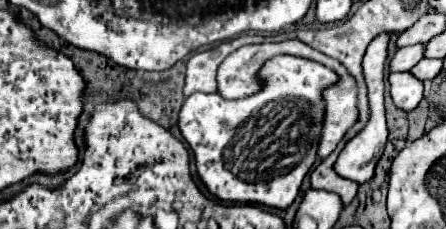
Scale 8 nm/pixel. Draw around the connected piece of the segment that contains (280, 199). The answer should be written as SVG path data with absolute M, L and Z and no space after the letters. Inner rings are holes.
M275 56L267 60L259 76L263 78L263 90L243 100L223 100L217 92L191 94L179 112L179 130L193 150L197 174L209 194L225 202L261 204L285 210L297 198L305 174L317 160L317 134L323 122L321 92L339 78L323 64L297 56ZM243 124L251 124L251 132L243 130Z

